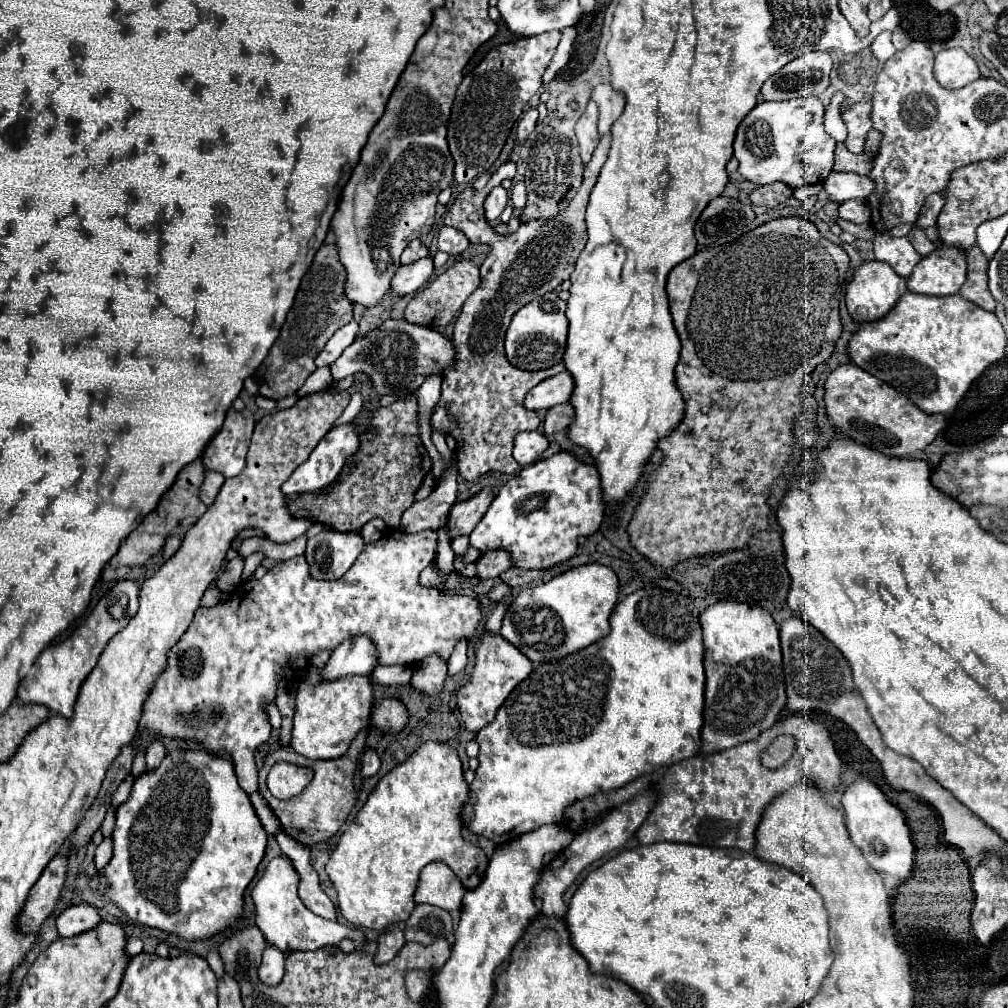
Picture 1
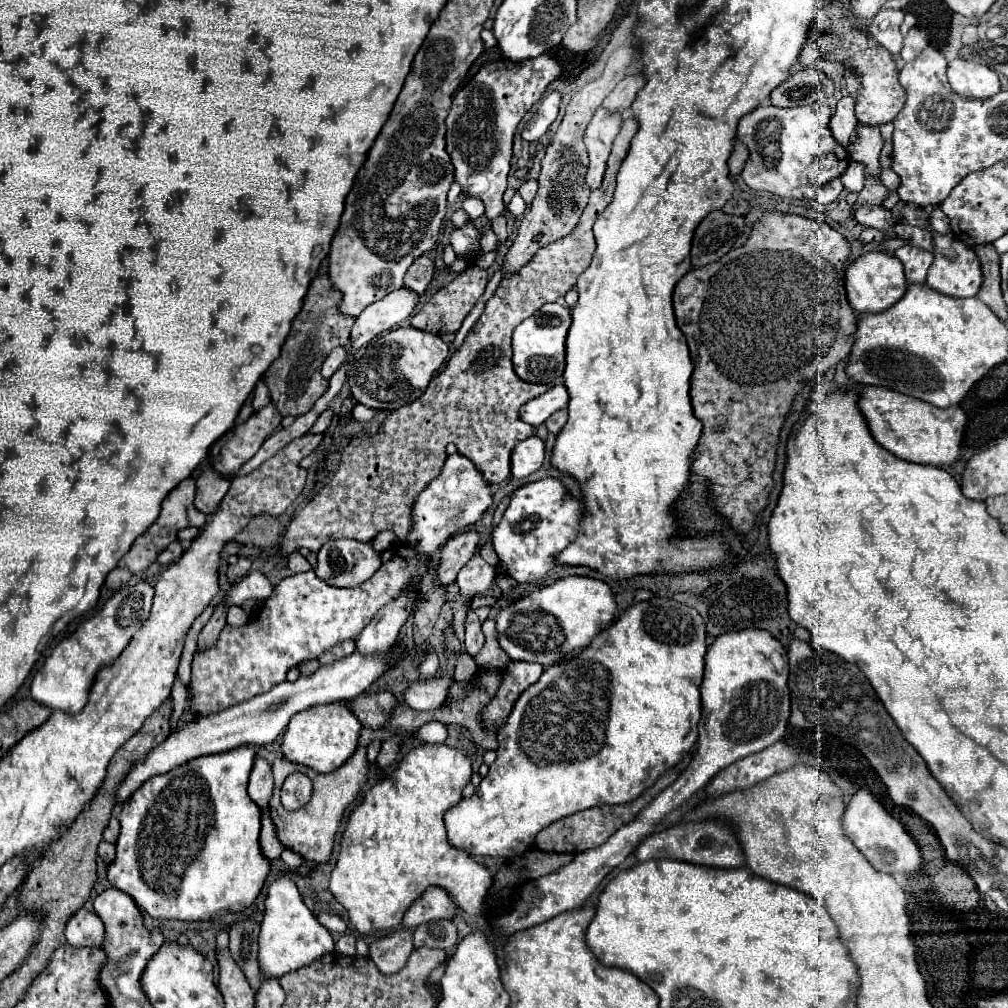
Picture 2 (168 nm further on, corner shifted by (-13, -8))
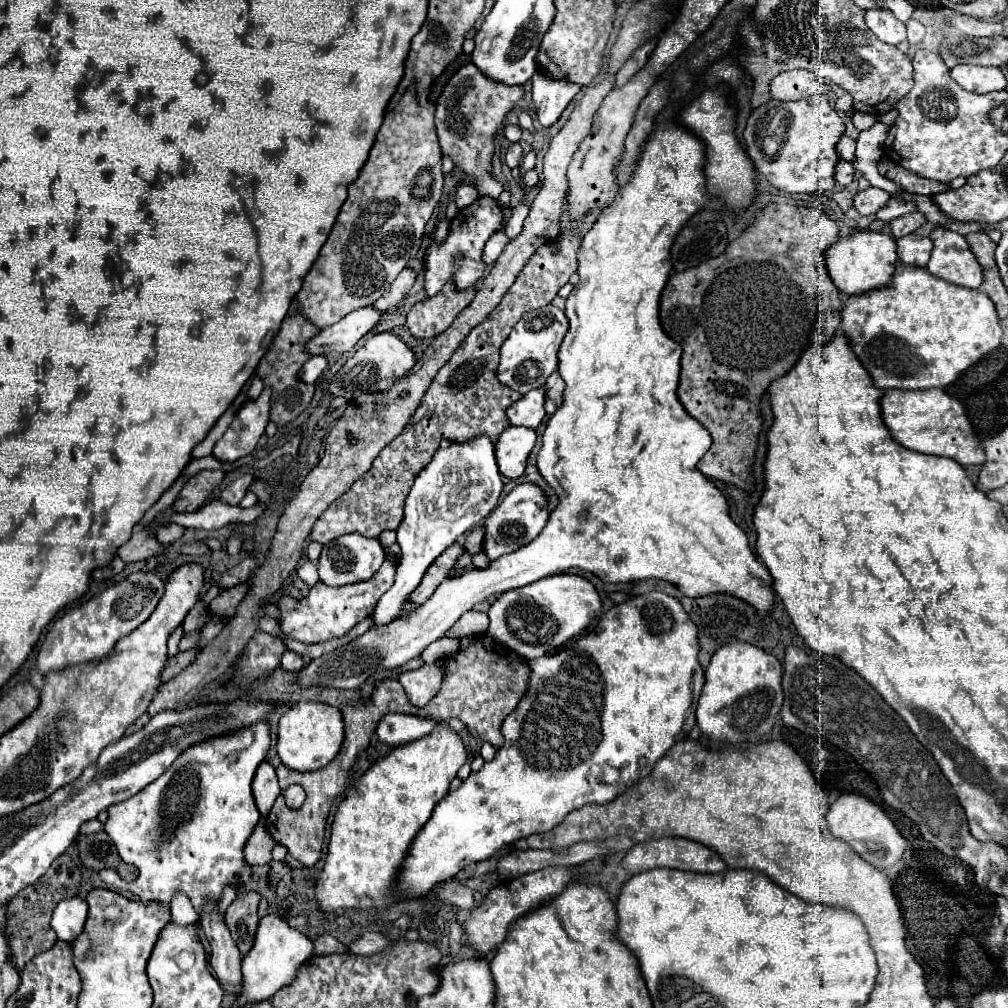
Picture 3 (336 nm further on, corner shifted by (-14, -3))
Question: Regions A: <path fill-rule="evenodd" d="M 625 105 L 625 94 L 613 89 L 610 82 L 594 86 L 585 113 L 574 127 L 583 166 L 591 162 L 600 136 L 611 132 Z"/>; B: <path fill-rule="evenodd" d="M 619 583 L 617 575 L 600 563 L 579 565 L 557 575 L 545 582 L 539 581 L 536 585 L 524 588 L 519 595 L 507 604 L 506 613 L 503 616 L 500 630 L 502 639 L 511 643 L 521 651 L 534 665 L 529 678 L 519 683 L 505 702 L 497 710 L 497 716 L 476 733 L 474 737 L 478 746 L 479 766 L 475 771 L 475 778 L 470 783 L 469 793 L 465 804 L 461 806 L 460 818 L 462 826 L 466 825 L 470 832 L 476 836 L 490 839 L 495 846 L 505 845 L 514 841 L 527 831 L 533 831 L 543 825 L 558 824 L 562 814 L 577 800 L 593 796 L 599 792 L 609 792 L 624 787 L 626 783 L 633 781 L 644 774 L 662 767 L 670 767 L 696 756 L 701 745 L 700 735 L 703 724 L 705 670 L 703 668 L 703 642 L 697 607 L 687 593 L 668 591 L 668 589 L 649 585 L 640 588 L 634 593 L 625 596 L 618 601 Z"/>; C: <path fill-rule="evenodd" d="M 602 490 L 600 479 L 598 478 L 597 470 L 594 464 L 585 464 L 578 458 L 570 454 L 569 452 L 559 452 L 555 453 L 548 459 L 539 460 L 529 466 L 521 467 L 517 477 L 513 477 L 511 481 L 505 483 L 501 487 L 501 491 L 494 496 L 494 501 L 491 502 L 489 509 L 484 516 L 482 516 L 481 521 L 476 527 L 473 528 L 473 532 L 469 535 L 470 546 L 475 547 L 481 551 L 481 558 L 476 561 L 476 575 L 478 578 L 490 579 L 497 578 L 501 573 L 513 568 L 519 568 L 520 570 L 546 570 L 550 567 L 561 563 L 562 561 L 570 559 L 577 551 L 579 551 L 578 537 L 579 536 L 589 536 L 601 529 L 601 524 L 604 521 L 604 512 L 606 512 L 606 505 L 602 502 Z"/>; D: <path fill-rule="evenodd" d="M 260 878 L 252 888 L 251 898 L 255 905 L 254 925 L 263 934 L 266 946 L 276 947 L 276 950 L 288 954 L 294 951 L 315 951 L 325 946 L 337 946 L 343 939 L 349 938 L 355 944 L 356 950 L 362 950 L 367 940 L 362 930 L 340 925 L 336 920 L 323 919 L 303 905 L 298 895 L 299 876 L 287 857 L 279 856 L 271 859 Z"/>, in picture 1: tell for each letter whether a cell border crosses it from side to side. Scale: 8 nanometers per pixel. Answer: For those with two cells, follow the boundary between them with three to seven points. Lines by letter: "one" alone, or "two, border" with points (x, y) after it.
A: two, border (591, 99), (597, 108), (597, 129), (600, 135)
B: two, border (618, 601), (608, 616), (608, 631), (601, 638), (575, 652), (541, 662), (534, 668)
C: two, border (481, 554), (487, 550), (501, 548), (508, 553), (512, 565)
D: one

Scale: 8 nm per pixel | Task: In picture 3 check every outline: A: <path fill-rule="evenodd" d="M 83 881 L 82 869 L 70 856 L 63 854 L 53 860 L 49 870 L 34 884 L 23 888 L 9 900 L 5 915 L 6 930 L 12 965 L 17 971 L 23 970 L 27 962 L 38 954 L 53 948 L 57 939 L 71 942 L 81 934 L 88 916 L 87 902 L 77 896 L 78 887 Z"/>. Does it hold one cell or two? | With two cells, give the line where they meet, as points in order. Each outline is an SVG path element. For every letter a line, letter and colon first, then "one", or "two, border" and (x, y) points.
A: two, border (77, 897), (66, 897), (60, 900), (52, 909), (49, 924), (58, 938)

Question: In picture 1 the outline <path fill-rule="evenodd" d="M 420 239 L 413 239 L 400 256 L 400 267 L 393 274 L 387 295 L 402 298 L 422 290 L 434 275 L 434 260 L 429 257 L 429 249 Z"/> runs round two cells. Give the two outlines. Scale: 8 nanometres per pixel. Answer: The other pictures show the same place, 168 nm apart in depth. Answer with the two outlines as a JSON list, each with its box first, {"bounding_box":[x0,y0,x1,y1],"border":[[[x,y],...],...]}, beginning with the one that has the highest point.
[{"bounding_box":[400,239,429,266],"border":[[[413,239],[410,241],[403,250],[403,254],[400,256],[400,266],[410,265],[416,263],[423,258],[429,257],[429,249],[421,243],[420,239]]]},{"bounding_box":[387,257,434,298],"border":[[[430,257],[423,258],[410,265],[398,267],[393,274],[387,295],[402,298],[405,295],[414,295],[418,290],[422,290],[430,277],[434,275],[434,260]]]}]

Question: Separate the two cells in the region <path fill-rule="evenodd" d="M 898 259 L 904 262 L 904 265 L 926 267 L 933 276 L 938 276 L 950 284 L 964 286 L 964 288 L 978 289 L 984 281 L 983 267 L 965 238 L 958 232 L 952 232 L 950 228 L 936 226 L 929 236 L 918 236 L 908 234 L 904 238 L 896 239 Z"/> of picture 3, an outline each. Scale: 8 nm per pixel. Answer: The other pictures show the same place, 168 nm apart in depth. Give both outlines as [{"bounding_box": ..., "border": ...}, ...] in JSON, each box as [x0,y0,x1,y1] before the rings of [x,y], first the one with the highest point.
[{"bounding_box":[926,226,984,289],"border":[[[936,226],[929,238],[933,241],[933,251],[926,270],[950,284],[978,289],[984,281],[983,267],[965,238],[943,226]]]},{"bounding_box":[896,234,933,267],"border":[[[908,234],[904,238],[896,239],[898,259],[904,265],[926,267],[933,251],[933,241],[929,236]]]}]

